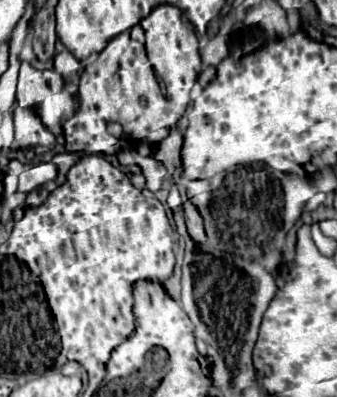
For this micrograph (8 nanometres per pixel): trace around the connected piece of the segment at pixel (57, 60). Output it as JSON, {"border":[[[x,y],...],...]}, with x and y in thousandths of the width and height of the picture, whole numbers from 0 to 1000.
{"border":[[[178,128],[160,139],[160,174],[178,184],[178,189],[208,189],[208,184],[226,184],[237,179],[237,154],[220,149],[220,139],[208,128]]]}

